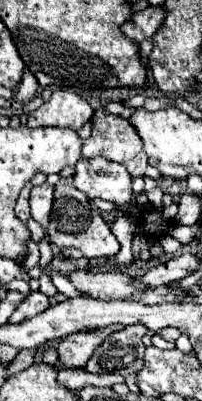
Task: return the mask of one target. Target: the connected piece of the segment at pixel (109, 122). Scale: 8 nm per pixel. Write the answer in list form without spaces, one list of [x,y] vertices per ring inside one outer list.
[[[99,107],[91,119],[91,125],[93,125],[91,137],[83,143],[83,157],[85,159],[93,159],[93,157],[101,155],[109,161],[125,165],[125,169],[129,171],[131,177],[143,177],[145,175],[145,169],[149,165],[149,157],[143,151],[143,141],[129,119],[125,119],[121,115],[109,115],[109,113],[105,113],[105,107]]]

